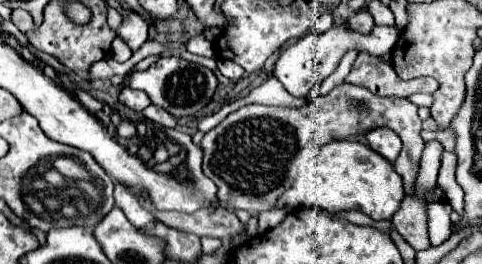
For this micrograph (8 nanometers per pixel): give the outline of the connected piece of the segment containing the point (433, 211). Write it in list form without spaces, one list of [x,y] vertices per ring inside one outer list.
[[[444,201],[444,203],[430,203],[426,207],[428,213],[428,235],[430,235],[430,245],[436,247],[442,241],[448,239],[448,235],[452,233],[450,227],[450,211],[452,207]]]

